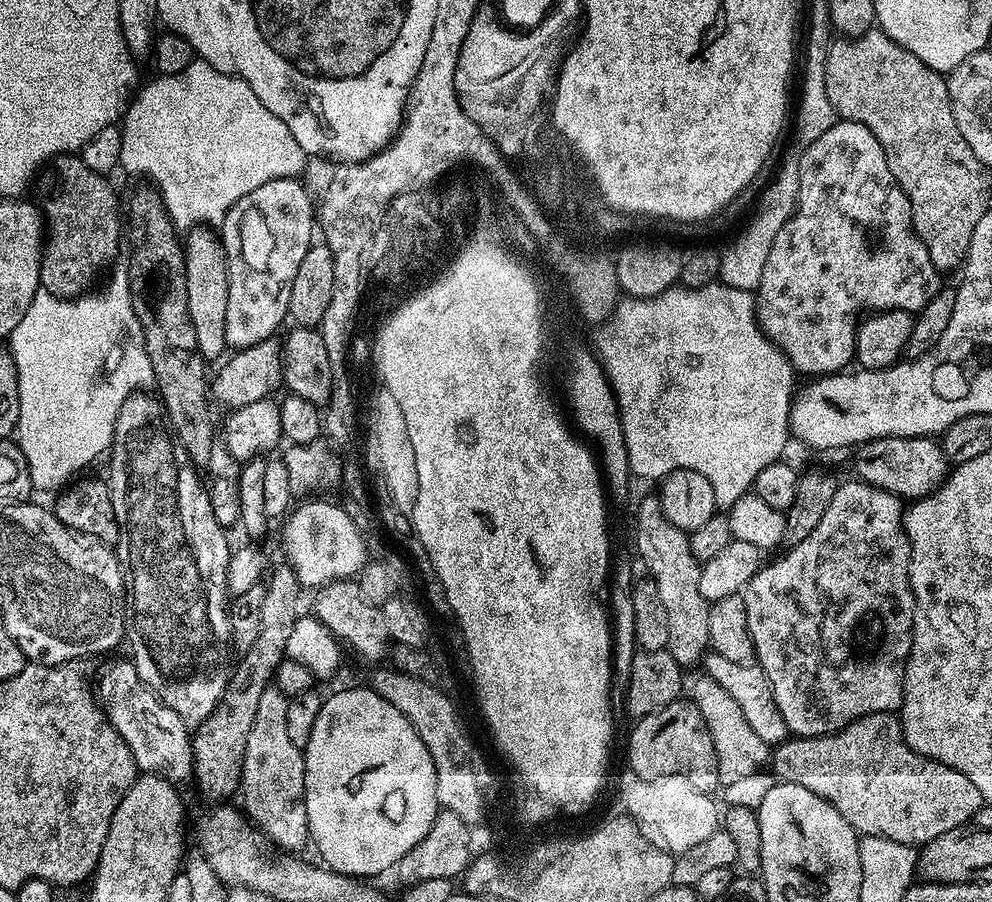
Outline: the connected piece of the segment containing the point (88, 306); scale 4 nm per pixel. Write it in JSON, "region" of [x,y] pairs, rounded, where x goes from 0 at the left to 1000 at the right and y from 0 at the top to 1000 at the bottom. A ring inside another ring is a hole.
{"region":[[[128,296],[116,297],[112,298],[112,302],[114,300],[113,307],[110,308],[109,316],[102,324],[89,322],[76,330],[55,328],[43,322],[37,324],[36,329],[30,335],[22,357],[18,357],[18,361],[14,361],[11,373],[6,378],[6,385],[14,397],[16,418],[18,419],[18,441],[20,442],[20,458],[18,459],[14,487],[16,493],[22,499],[22,503],[26,503],[26,517],[29,518],[30,534],[37,547],[52,544],[52,547],[55,547],[57,543],[64,542],[69,534],[67,532],[79,519],[85,519],[88,514],[95,513],[104,501],[106,504],[113,496],[115,472],[119,463],[119,455],[123,455],[123,448],[142,432],[149,432],[154,429],[153,407],[145,382],[145,367],[141,356],[135,353],[135,328],[131,323],[131,302]]]}

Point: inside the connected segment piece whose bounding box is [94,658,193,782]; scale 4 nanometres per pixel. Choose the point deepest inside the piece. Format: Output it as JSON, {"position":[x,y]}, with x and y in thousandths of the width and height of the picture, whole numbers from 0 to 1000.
{"position":[160,820]}

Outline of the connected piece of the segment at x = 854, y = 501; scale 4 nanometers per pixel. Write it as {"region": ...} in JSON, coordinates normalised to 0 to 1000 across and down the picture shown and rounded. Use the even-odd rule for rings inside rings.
{"region":[[[859,530],[856,537],[848,535],[844,540],[841,552],[837,552],[837,561],[833,561],[833,570],[829,570],[829,579],[825,579],[825,583],[821,583],[821,588],[817,588],[817,592],[813,592],[808,601],[797,604],[791,616],[784,618],[779,625],[771,624],[750,651],[748,660],[752,672],[752,694],[756,718],[760,724],[761,735],[766,737],[767,743],[772,747],[774,758],[778,762],[782,786],[799,817],[837,815],[839,812],[849,810],[854,803],[870,794],[906,786],[911,764],[911,734],[915,729],[915,722],[919,715],[919,675],[921,673],[919,652],[915,647],[916,613],[912,608],[908,551],[899,550],[895,545],[890,545],[888,541]]]}

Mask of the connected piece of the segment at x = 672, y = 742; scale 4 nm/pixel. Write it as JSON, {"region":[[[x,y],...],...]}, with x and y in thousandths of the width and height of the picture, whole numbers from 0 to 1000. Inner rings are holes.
{"region":[[[686,774],[679,777],[675,783],[667,783],[654,794],[646,794],[640,799],[637,813],[633,816],[633,847],[637,850],[637,860],[646,865],[658,865],[668,860],[690,860],[704,876],[711,880],[723,877],[726,864],[724,863],[724,840],[720,836],[720,823],[716,818],[716,809],[708,796],[708,792],[702,782],[693,775]]]}

